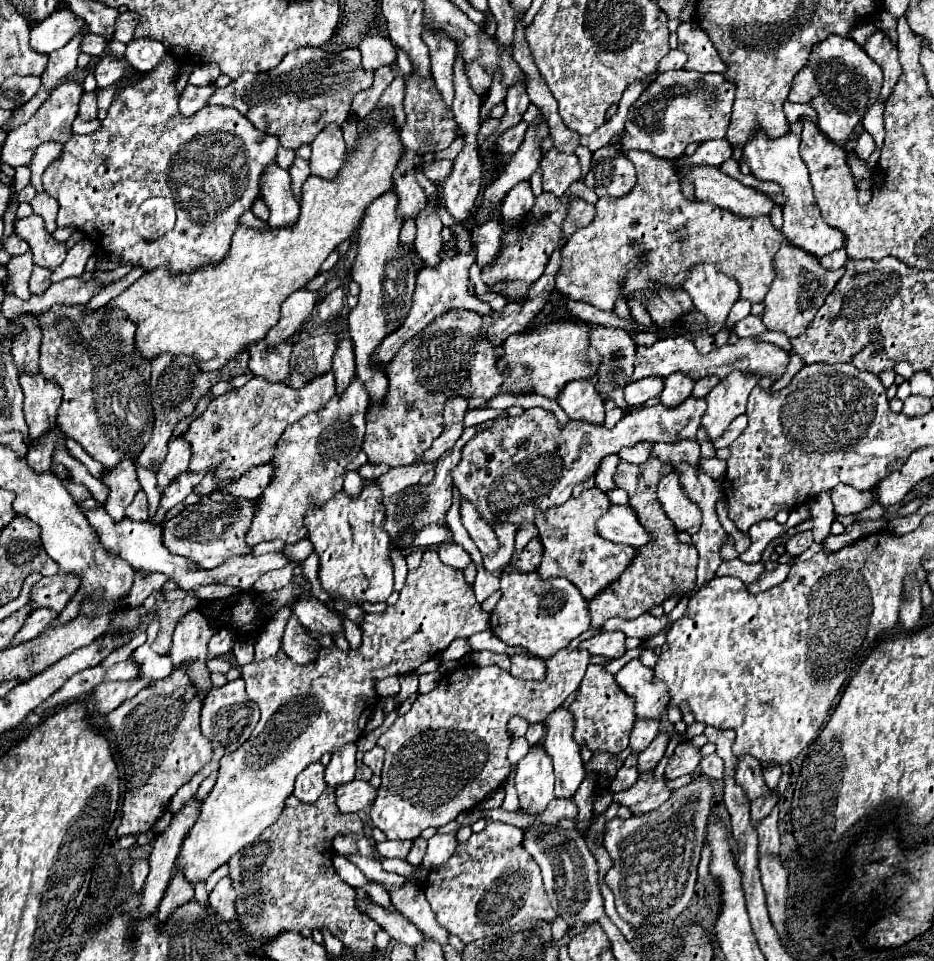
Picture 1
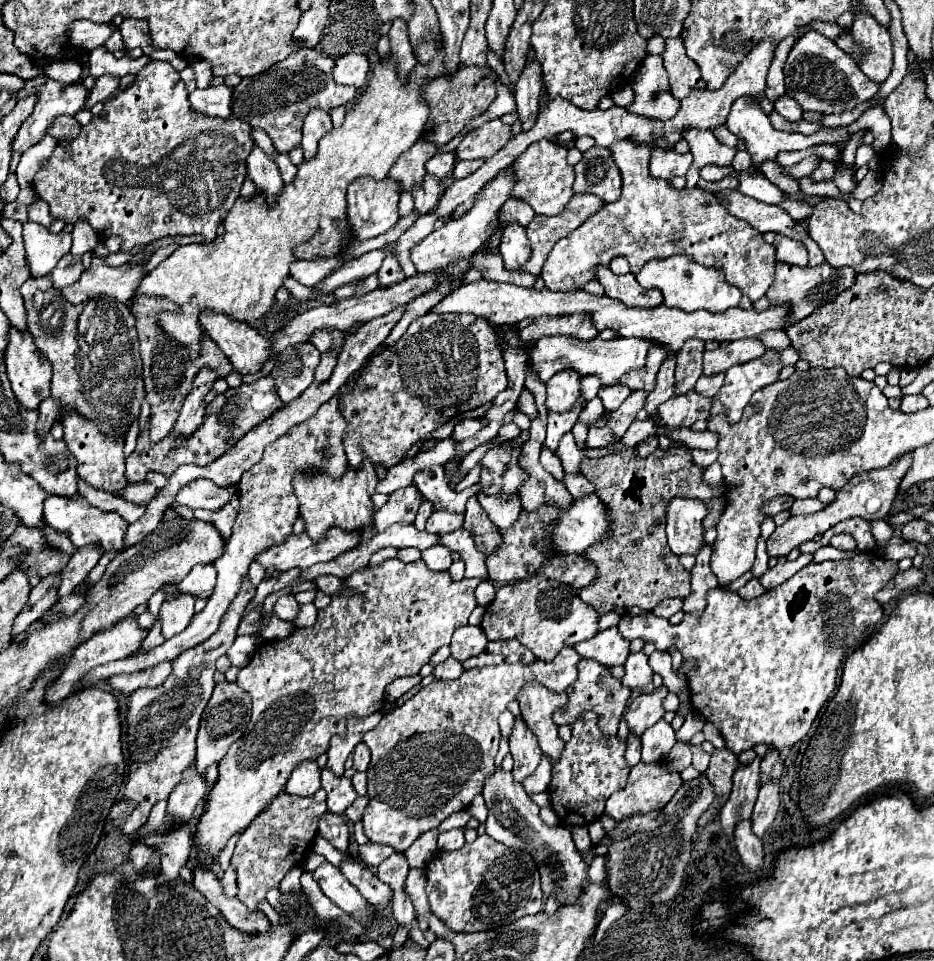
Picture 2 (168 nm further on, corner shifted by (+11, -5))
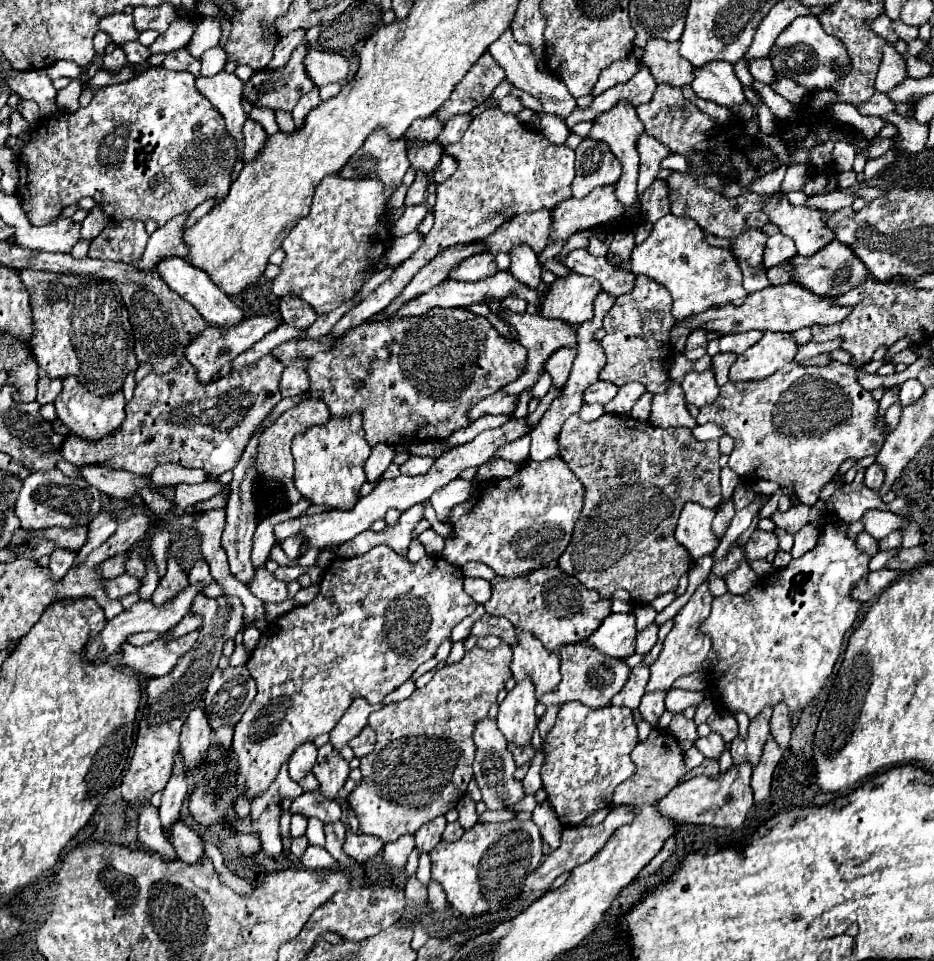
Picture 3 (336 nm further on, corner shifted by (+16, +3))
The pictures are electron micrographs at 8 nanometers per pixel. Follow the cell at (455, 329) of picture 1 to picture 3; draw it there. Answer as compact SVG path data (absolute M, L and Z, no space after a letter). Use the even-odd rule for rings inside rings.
M432 308L416 318L406 316L402 320L390 320L388 324L360 324L334 344L328 344L328 336L320 340L286 342L276 346L272 356L284 366L290 364L292 358L308 358L310 396L326 402L334 418L360 412L370 446L410 446L414 442L446 438L454 430L468 426L466 412L472 404L514 382L526 370L526 350L518 342L508 342L484 316L472 314L468 308Z

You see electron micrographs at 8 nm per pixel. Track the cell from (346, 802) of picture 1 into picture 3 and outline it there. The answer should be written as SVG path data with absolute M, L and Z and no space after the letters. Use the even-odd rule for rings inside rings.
M330 744L318 748L318 760L312 768L314 776L320 782L320 792L330 798L336 800L340 788L344 788L344 782L348 778L348 762L340 756L338 750L334 750Z

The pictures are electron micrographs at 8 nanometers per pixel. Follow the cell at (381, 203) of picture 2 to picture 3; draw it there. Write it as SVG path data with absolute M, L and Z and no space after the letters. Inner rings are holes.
M384 130L368 136L364 146L340 170L344 178L378 178L384 182L386 196L390 196L410 168L406 146L402 140L390 140Z

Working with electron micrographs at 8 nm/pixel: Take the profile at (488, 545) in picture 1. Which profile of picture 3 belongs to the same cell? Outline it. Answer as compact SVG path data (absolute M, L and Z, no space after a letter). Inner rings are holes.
M410 456L400 466L400 472L402 474L408 474L408 476L418 476L418 474L428 472L428 468L432 466L432 462L434 462L434 458L430 458L430 456Z

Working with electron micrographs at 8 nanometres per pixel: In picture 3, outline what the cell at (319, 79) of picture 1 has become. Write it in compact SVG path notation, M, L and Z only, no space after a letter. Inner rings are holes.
M298 46L288 64L284 64L282 68L276 68L276 70L270 70L270 68L264 68L264 70L256 70L252 74L252 78L244 84L244 92L242 96L252 104L252 106L262 106L262 108L270 108L274 112L292 112L292 108L296 106L298 98L304 96L306 92L310 92L312 88L316 88L310 80L310 76L304 72L304 56L310 52L308 46Z

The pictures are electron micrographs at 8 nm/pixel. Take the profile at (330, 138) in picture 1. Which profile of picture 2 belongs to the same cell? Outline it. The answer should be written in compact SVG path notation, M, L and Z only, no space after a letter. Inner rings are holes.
M313 108L313 110L305 116L301 148L303 148L307 160L317 152L317 142L319 142L319 138L325 136L331 128L333 128L331 116L329 116L325 110L321 110L321 108Z

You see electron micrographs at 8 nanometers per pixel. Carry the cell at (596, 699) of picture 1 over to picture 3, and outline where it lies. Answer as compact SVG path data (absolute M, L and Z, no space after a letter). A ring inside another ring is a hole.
M568 644L560 648L560 672L562 682L554 692L544 694L540 698L540 704L552 706L552 704L564 704L568 700L580 700L590 708L604 708L630 678L630 668L624 664L624 660L602 656L598 650L584 644Z

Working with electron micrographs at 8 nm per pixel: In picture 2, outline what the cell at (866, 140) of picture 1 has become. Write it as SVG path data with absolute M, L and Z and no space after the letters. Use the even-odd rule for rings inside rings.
M861 144L861 146L859 146L859 150L857 150L855 166L857 166L857 168L865 166L873 156L875 156L875 148L873 148L873 146L869 146L869 144Z

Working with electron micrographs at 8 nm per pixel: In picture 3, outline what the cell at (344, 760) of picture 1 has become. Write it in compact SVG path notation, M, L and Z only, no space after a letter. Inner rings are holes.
M356 698L350 708L344 712L344 716L338 720L338 724L330 732L330 744L336 750L342 750L354 736L360 734L360 730L368 724L368 714L378 710L380 704L372 706L364 698Z

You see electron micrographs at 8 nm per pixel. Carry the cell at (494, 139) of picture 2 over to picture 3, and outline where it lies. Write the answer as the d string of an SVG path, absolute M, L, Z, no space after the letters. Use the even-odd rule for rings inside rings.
M498 106L476 116L462 140L444 148L444 152L458 160L458 170L436 190L436 222L424 238L424 244L414 256L404 260L402 266L394 270L392 278L388 278L368 298L346 312L332 326L328 336L344 336L344 332L360 326L360 322L366 322L370 316L384 310L402 292L404 284L408 284L412 276L416 276L416 272L426 266L442 248L482 240L516 214L556 208L562 200L572 196L574 150L564 144L552 144L538 130L524 128L514 114L504 114Z

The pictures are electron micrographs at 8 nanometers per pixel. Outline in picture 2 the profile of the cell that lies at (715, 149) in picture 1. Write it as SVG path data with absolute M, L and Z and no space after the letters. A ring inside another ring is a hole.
M653 148L649 172L653 178L669 180L673 176L685 176L693 162L691 154L677 154L675 150L661 150Z

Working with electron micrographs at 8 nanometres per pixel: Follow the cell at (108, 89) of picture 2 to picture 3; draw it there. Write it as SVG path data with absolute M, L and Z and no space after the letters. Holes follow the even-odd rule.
M116 48L112 54L106 54L102 58L102 68L108 72L120 72L122 66L126 66L126 56L120 48Z

